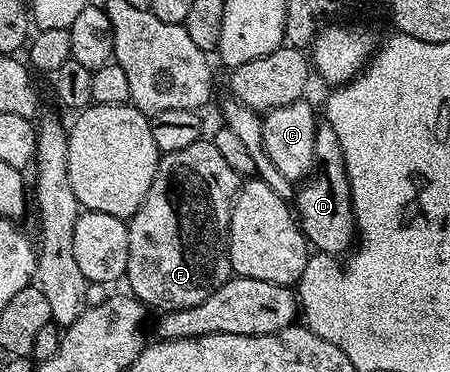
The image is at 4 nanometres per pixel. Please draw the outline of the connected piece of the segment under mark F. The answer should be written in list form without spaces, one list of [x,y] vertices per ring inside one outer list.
[[[202,140],[187,148],[179,148],[179,152],[161,154],[157,163],[157,171],[151,180],[151,188],[147,192],[143,204],[127,222],[129,239],[127,240],[127,268],[125,269],[124,281],[129,282],[128,293],[137,301],[144,302],[146,307],[161,306],[162,311],[182,310],[183,308],[191,308],[195,304],[203,304],[203,300],[207,300],[207,296],[211,296],[211,292],[222,286],[233,274],[233,265],[229,259],[229,221],[238,193],[239,175],[231,168],[231,164],[227,164],[227,160],[223,160],[219,148],[215,148],[212,140]]]

